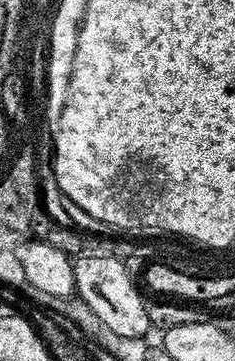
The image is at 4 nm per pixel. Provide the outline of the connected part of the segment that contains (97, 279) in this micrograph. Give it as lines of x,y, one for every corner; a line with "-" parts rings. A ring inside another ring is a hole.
79,257
73,261
73,285
79,301
87,306
93,313
94,318
104,328
110,329
120,337
134,339
141,337
151,329
149,316
145,310
146,298
141,298
141,293
137,290
137,285
133,282
131,274
125,270
126,262
119,257

